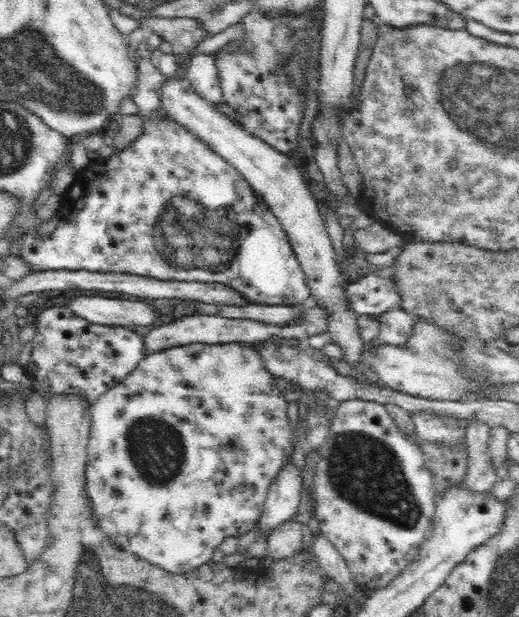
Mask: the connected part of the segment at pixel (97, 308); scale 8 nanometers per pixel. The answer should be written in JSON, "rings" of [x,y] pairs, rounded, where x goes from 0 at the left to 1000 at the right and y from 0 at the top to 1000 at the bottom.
{"rings":[[[141,480],[125,494],[143,509],[170,522],[198,527],[231,527],[256,533],[285,528],[303,512],[295,499],[274,489],[247,485],[210,485],[195,480]]]}

